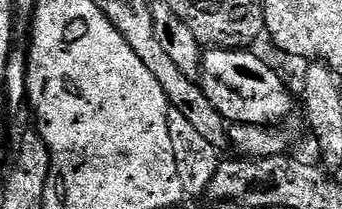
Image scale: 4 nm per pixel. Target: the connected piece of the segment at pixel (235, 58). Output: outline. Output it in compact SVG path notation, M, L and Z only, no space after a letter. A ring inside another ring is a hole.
M244 48L215 51L216 58L203 57L201 64L200 87L212 105L223 115L227 123L270 126L282 124L290 114L294 102L282 83L282 78L265 62Z

